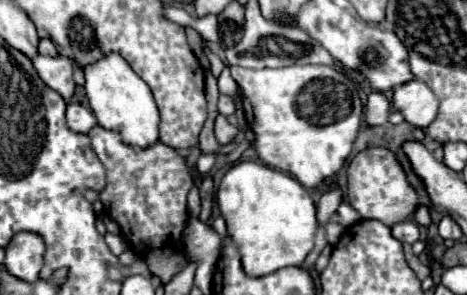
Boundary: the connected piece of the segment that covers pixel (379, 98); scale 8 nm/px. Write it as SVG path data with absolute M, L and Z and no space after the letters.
M370 93L368 103L366 103L366 113L364 113L366 125L370 127L384 125L388 121L388 111L390 111L388 99L382 93Z

